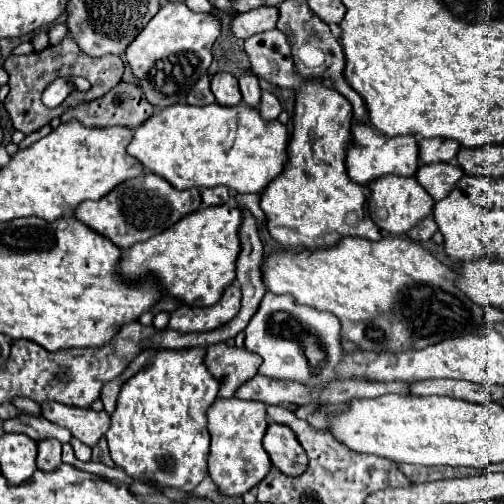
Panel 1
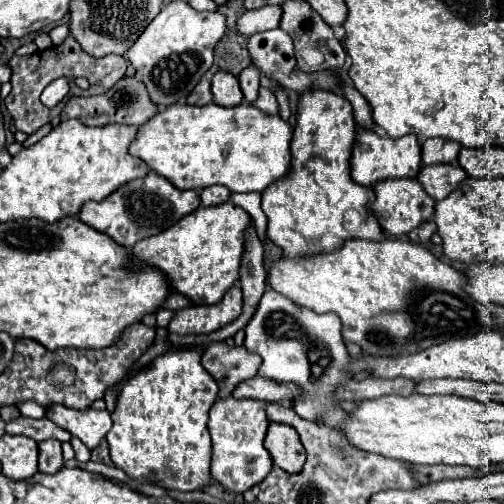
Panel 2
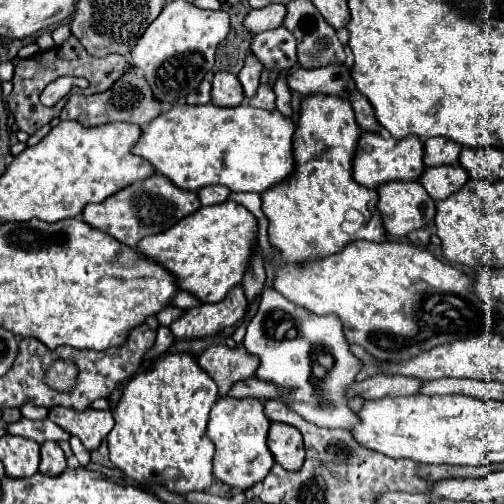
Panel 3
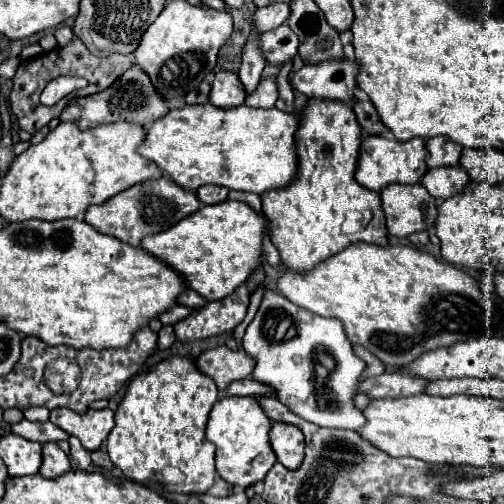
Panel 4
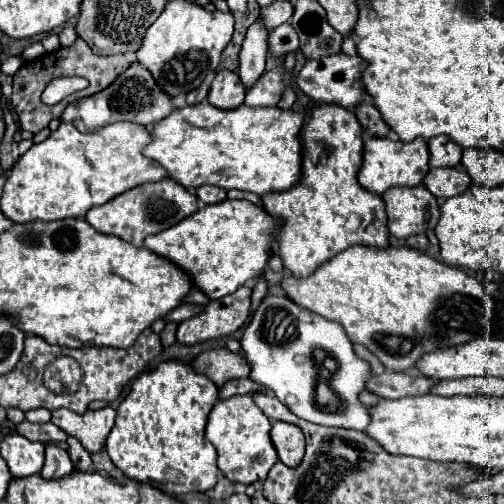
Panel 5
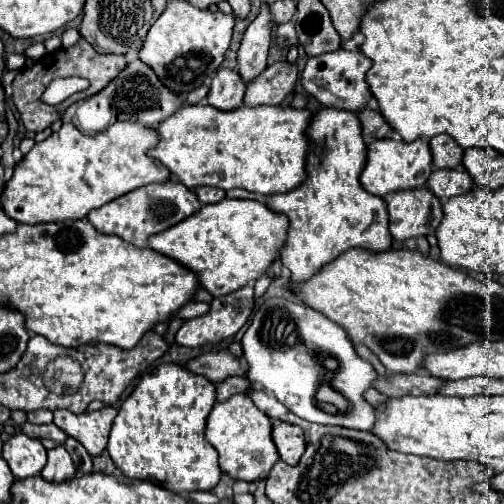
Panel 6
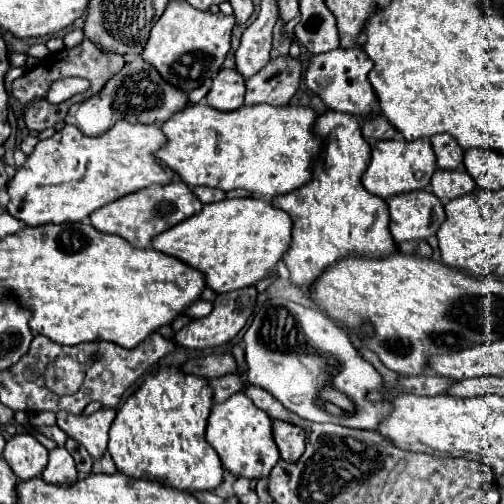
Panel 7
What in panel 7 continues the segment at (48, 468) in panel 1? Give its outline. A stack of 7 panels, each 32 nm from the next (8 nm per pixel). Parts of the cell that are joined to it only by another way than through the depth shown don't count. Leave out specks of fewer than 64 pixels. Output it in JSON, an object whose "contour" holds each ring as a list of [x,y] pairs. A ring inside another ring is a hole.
{"contour":[[[58,446],[58,448],[50,450],[50,460],[42,472],[42,478],[50,484],[72,484],[72,482],[76,482],[76,478],[78,478],[76,464],[74,464],[74,460],[66,448]]]}

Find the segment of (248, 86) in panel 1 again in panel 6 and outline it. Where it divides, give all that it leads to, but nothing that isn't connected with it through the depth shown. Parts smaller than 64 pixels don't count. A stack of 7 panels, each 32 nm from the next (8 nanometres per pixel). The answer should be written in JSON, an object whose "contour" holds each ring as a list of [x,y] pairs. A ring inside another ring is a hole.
{"contour":[[[262,4],[258,18],[246,28],[246,34],[238,50],[238,74],[242,76],[246,84],[252,82],[266,68],[266,58],[270,50],[270,34],[272,34],[268,8],[270,6]]]}

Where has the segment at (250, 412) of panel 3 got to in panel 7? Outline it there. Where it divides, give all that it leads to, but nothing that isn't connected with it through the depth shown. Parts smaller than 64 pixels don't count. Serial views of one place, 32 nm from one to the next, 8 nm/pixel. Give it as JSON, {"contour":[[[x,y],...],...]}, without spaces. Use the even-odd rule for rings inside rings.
{"contour":[[[238,392],[226,402],[212,406],[206,426],[206,440],[218,452],[224,470],[234,474],[236,478],[264,478],[280,460],[278,448],[272,438],[272,420],[268,418],[268,414],[256,408],[244,392]]]}

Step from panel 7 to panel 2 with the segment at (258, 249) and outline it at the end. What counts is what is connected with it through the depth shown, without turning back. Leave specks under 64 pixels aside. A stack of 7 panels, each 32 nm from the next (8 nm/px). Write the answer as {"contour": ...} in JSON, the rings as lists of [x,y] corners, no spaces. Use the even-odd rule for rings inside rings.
{"contour":[[[228,202],[228,204],[220,204],[220,206],[212,206],[212,208],[198,208],[196,212],[184,216],[178,224],[170,226],[168,230],[150,236],[146,240],[136,242],[130,248],[130,268],[142,268],[142,266],[150,266],[160,270],[168,284],[172,284],[172,292],[186,296],[188,300],[192,300],[196,306],[200,304],[216,304],[224,292],[238,280],[238,270],[240,270],[240,258],[244,254],[244,230],[250,224],[250,216],[246,210],[242,210],[240,206]]]}

